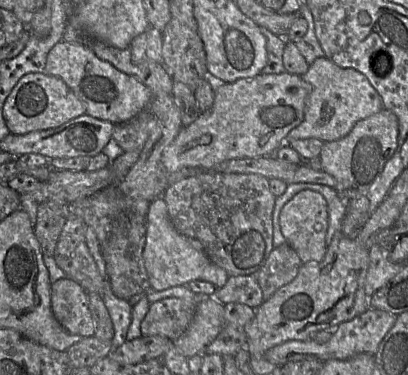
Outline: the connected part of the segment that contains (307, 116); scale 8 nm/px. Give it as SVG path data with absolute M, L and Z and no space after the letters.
M326 57L315 59L301 77L311 87L305 102L304 119L289 132L283 145L289 145L293 140L309 138L323 142L339 140L358 121L384 109L380 95L362 73L352 68L341 68Z

